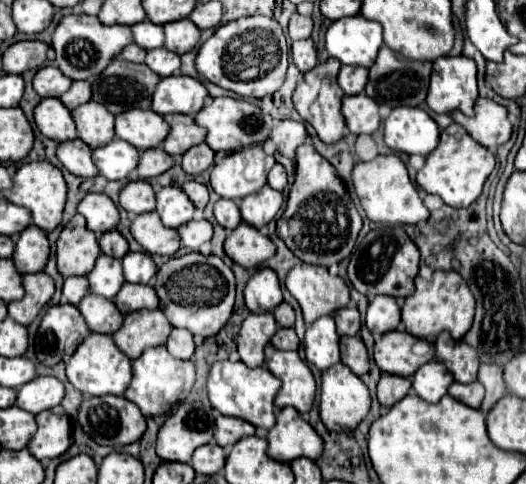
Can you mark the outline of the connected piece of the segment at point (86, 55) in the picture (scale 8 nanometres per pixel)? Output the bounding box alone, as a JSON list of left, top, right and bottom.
[52,16,132,80]

